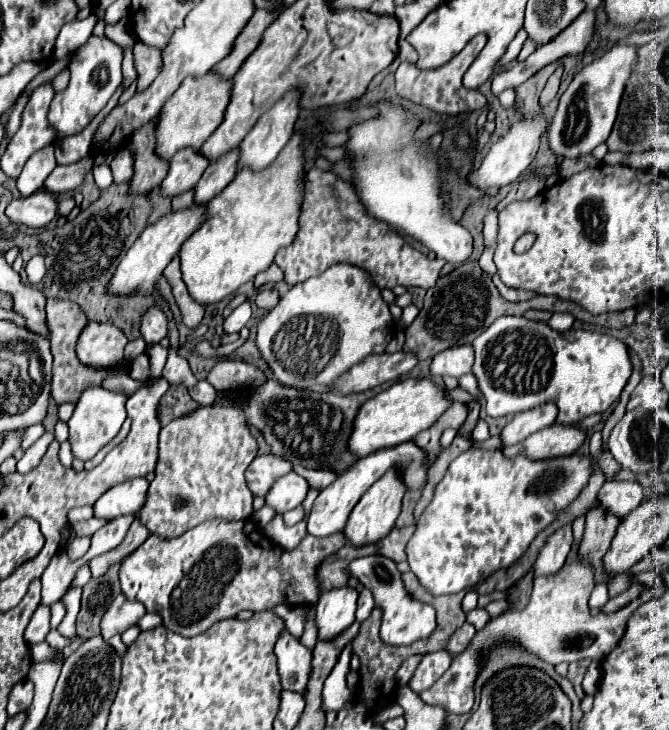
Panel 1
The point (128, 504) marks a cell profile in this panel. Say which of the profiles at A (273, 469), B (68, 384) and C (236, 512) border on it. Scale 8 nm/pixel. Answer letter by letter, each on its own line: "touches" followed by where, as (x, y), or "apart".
A: apart
B: apart
C: touches (144, 501)

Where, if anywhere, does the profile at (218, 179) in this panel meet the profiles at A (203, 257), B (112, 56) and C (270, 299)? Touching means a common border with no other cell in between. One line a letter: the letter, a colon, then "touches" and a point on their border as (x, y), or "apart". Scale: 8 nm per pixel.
A: touches (222, 189)
B: apart
C: apart

